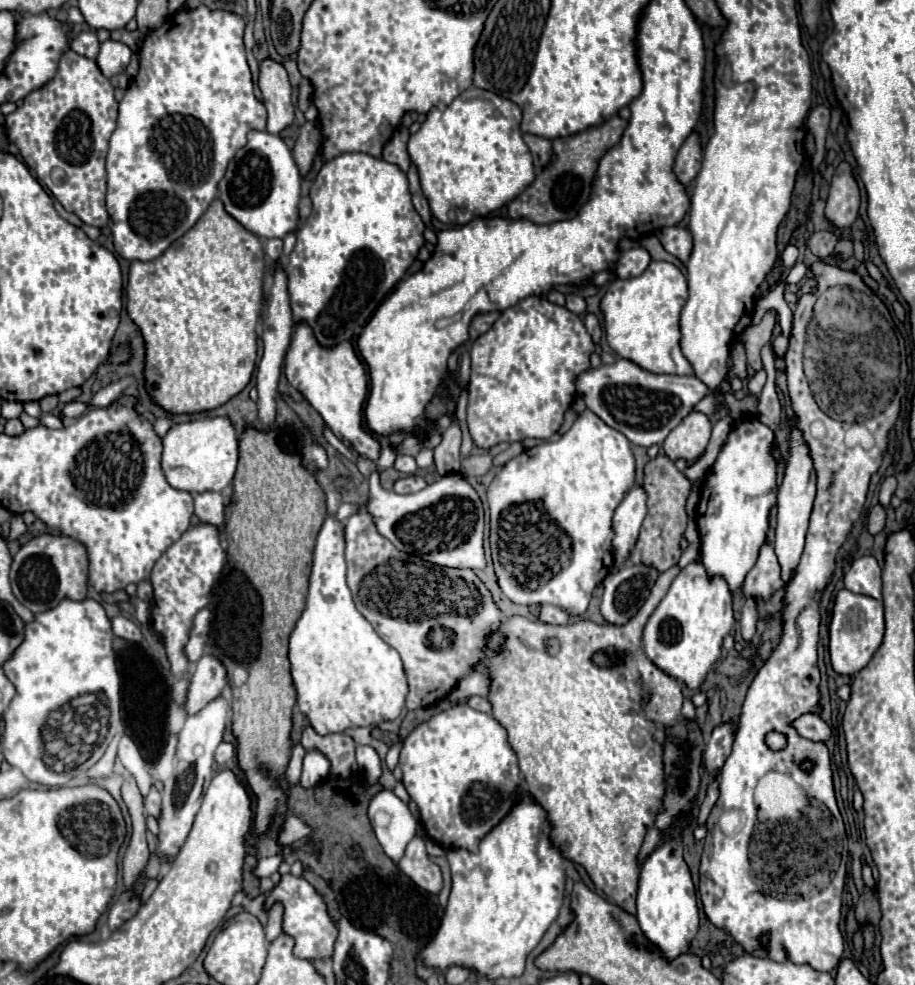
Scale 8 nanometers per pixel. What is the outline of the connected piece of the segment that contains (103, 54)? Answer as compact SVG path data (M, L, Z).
M108 39L100 45L100 55L98 55L96 63L106 77L112 77L112 75L124 73L130 59L132 59L132 49L128 45Z

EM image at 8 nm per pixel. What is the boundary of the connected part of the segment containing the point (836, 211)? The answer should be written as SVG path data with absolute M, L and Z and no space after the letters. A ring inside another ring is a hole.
M842 161L832 177L830 195L826 201L826 217L838 229L846 229L854 223L860 209L860 187L852 175L850 163Z

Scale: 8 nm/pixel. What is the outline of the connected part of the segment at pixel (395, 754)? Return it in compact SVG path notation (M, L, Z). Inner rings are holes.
M402 742L396 743L391 746L387 752L384 762L390 771L393 771L398 764L400 749L402 748L402 745Z

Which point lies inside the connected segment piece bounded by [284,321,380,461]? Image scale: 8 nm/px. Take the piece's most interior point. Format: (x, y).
(333, 380)

